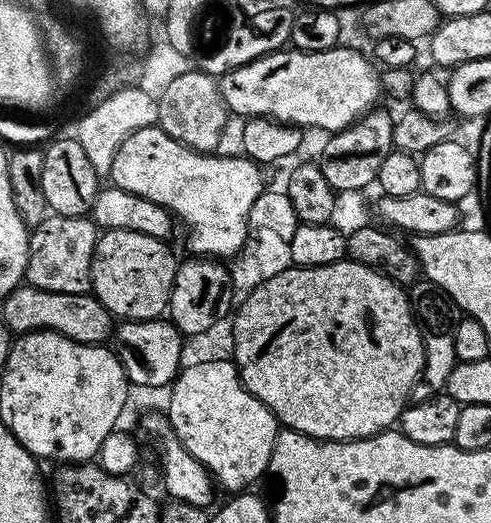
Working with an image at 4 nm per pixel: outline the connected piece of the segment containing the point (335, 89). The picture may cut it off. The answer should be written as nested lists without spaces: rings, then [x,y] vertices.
[[[285,47],[277,53],[268,53],[228,73],[221,73],[218,78],[220,94],[229,114],[236,116],[237,113],[240,119],[270,117],[286,125],[297,127],[309,125],[312,129],[325,129],[325,134],[328,135],[340,133],[359,121],[364,114],[371,113],[379,102],[376,100],[382,97],[381,74],[377,66],[367,56],[365,57],[356,49],[343,49],[343,47],[309,53],[295,47]]]

